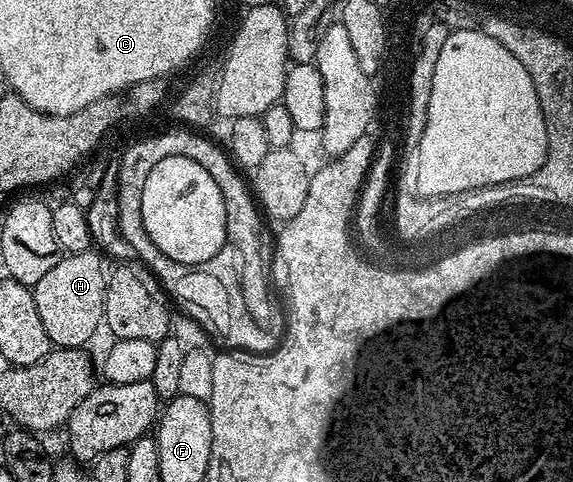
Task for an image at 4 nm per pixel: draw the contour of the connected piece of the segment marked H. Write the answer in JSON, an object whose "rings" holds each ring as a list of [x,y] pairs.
{"rings":[[[94,251],[85,253],[67,253],[59,256],[56,267],[44,274],[32,288],[34,290],[34,302],[36,311],[40,311],[40,320],[44,323],[44,331],[48,331],[48,339],[51,346],[60,349],[82,349],[85,341],[97,331],[98,325],[103,324],[106,311],[106,283],[107,270],[102,270],[102,261],[94,254]]]}

